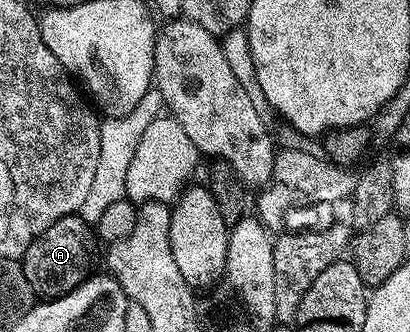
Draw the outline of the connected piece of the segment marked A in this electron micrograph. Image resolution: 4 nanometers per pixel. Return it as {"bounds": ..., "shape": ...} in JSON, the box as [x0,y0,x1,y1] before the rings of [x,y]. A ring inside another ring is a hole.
{"bounds":[21,216,97,298],"shape":[[[80,216],[57,219],[53,227],[37,235],[37,239],[33,239],[33,243],[29,243],[29,247],[24,251],[21,264],[25,271],[25,279],[29,279],[40,298],[63,297],[92,276],[91,264],[95,261],[95,245],[97,246],[97,237],[92,226]]]}

